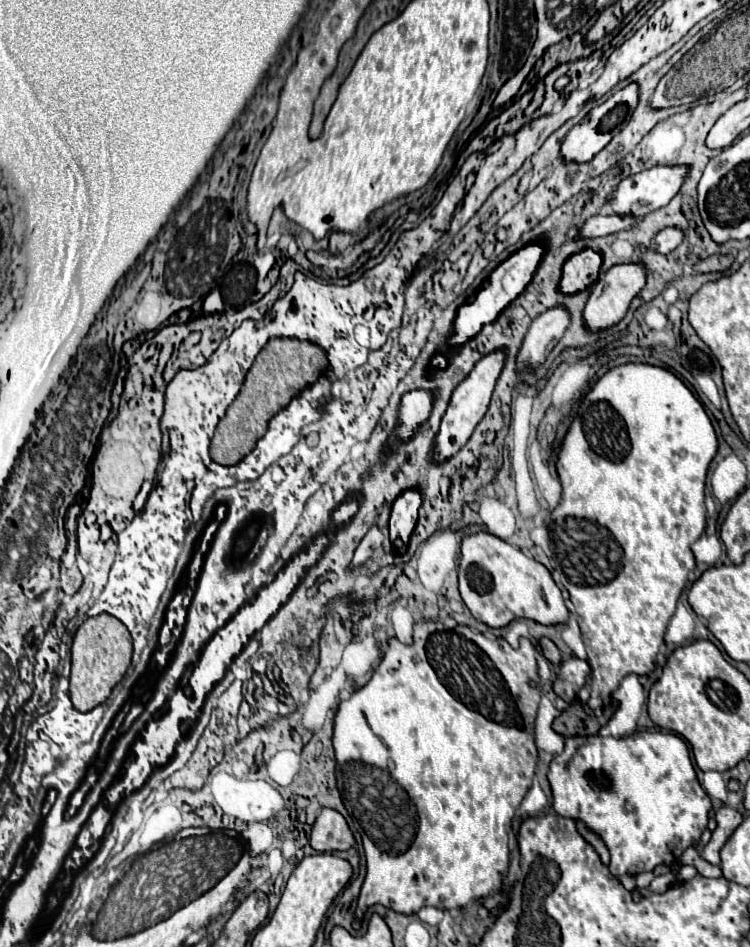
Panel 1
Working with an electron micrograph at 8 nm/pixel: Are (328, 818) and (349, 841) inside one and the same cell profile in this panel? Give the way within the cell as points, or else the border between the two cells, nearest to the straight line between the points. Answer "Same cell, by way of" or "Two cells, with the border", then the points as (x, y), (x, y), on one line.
Same cell, by way of (337, 821)

